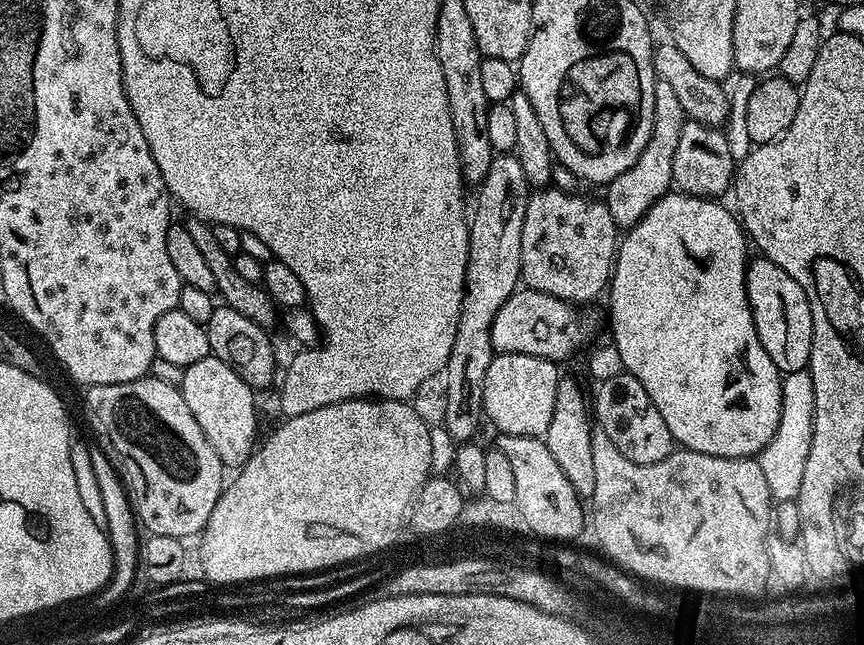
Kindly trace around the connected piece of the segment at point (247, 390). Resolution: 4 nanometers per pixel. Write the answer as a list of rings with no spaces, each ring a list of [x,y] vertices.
[[[208,355],[202,358],[202,362],[194,362],[189,368],[184,369],[184,377],[179,386],[180,393],[186,398],[186,406],[190,406],[190,414],[194,414],[194,422],[198,422],[198,426],[202,426],[202,434],[206,434],[206,442],[210,442],[210,446],[214,446],[214,454],[218,454],[218,458],[224,464],[225,469],[239,470],[246,461],[252,457],[254,449],[258,444],[258,436],[256,440],[256,396],[257,393],[246,383],[242,382],[242,378],[238,378],[238,374],[234,374],[234,370],[230,370],[230,366],[226,366],[226,362],[222,362],[214,355]]]

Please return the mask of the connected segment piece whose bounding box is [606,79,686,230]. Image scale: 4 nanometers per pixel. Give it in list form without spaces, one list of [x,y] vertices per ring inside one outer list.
[[[657,79],[650,142],[646,142],[646,150],[642,150],[638,162],[634,162],[634,166],[630,166],[630,170],[626,170],[626,174],[618,174],[618,178],[614,178],[606,186],[606,192],[608,192],[606,203],[616,227],[620,230],[633,228],[654,206],[654,202],[658,202],[663,196],[668,195],[673,187],[672,163],[685,119],[682,102],[678,102],[678,94],[674,94],[670,82]]]

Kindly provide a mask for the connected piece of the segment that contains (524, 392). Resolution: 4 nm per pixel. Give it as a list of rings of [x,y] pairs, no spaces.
[[[502,352],[493,355],[490,370],[486,370],[482,412],[487,422],[497,428],[497,433],[543,437],[550,426],[550,418],[554,418],[554,398],[562,378],[562,372],[556,368],[559,367],[553,361],[530,354]]]

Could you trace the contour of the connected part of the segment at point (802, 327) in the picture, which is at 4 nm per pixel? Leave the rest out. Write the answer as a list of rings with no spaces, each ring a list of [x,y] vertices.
[[[767,258],[759,259],[753,259],[749,263],[748,272],[745,274],[748,305],[754,318],[754,326],[758,330],[758,338],[781,374],[797,372],[808,367],[810,358],[812,345],[810,302],[802,286],[798,286],[798,282],[794,282],[794,278],[790,278],[790,274],[782,270],[782,266]]]

